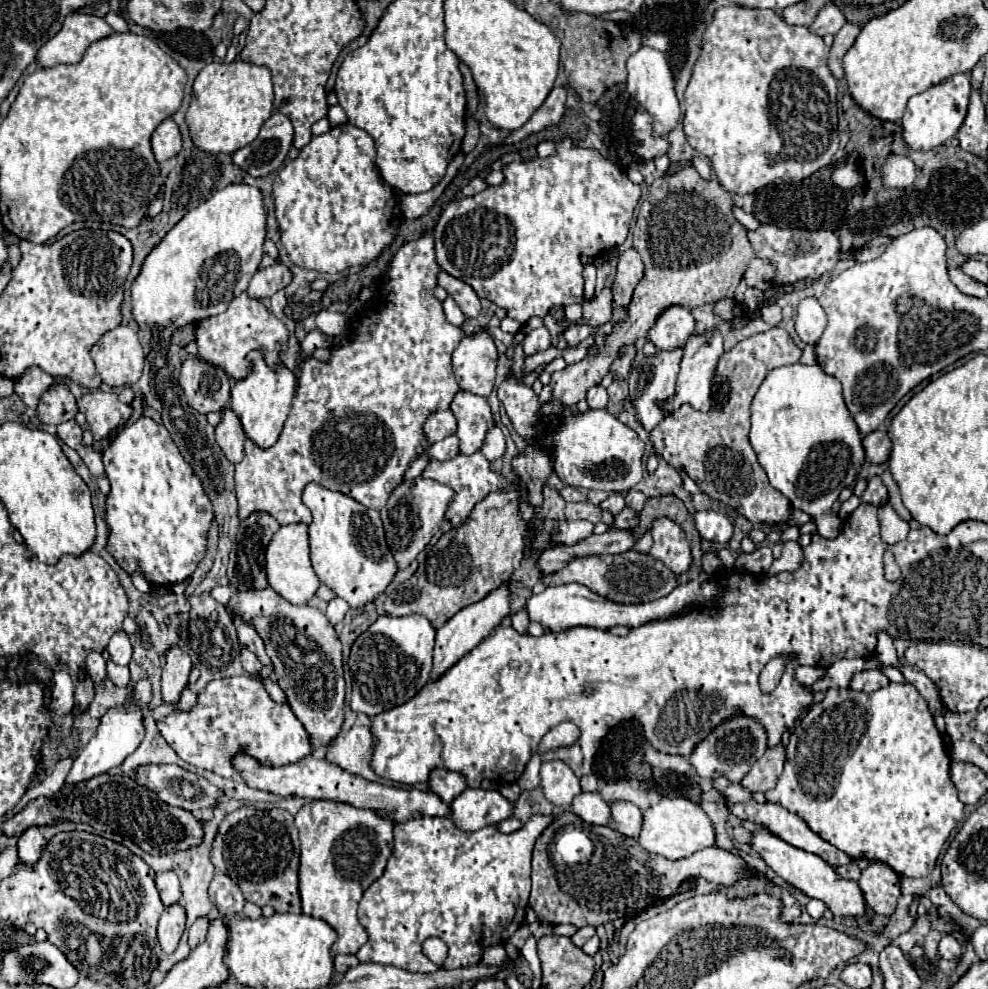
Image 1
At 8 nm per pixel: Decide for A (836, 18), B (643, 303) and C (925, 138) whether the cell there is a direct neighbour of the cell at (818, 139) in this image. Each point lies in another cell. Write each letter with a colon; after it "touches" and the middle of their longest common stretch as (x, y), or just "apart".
A: touches (814, 32)
B: touches (723, 187)
C: apart

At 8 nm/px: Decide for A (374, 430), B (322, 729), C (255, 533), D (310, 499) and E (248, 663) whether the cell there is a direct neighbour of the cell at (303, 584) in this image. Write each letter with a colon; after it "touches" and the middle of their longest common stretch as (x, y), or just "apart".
A: touches (295, 523)
B: touches (285, 598)
C: touches (264, 556)
D: touches (310, 558)
E: apart

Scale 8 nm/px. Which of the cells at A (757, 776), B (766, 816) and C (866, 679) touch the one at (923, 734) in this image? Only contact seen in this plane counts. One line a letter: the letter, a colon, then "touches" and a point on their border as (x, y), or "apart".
A: touches (782, 769)
B: touches (810, 828)
C: touches (872, 690)

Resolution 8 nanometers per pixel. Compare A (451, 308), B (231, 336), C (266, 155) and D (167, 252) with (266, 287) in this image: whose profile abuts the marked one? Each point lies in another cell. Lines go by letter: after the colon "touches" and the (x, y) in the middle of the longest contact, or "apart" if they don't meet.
A: apart
B: touches (250, 296)
C: apart
D: touches (250, 280)

